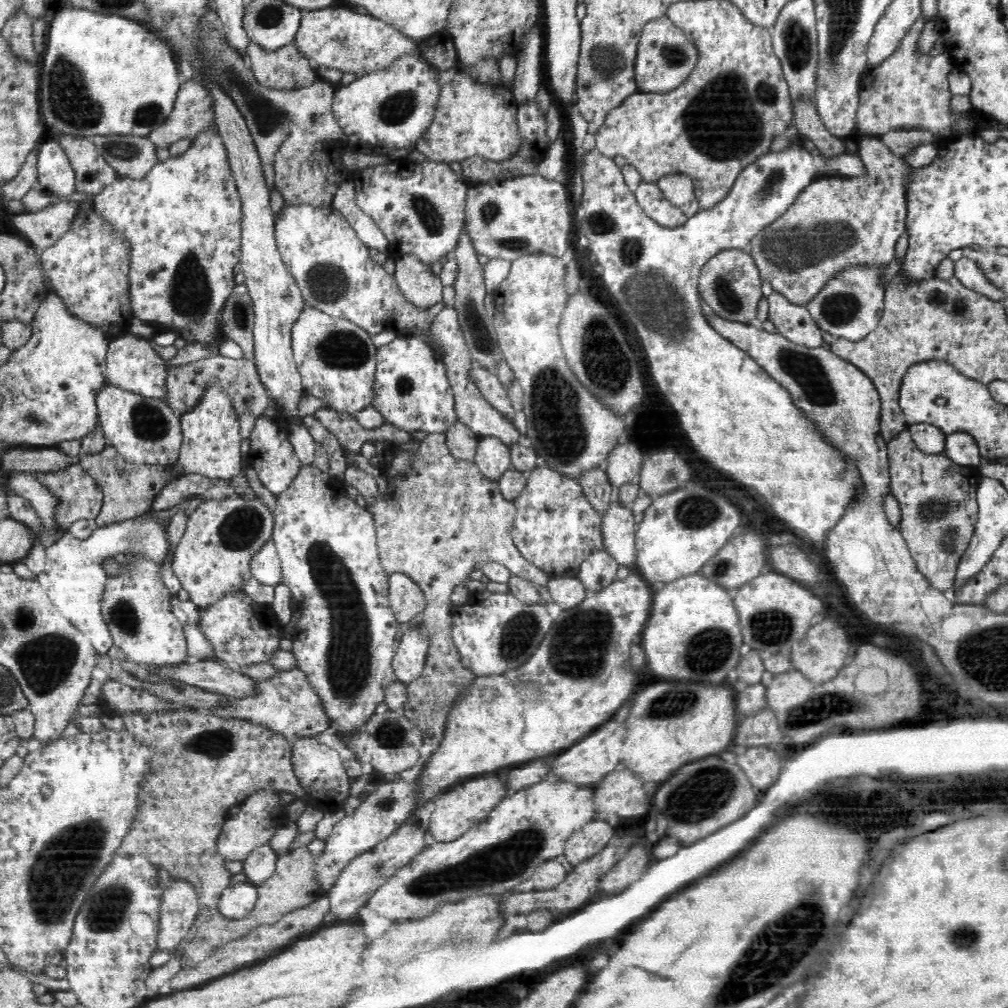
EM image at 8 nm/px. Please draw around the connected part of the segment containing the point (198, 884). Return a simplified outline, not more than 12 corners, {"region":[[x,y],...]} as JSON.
{"region":[[190,708],[128,711],[164,754],[116,854],[230,887],[218,838],[262,787],[300,792],[271,727]]}

